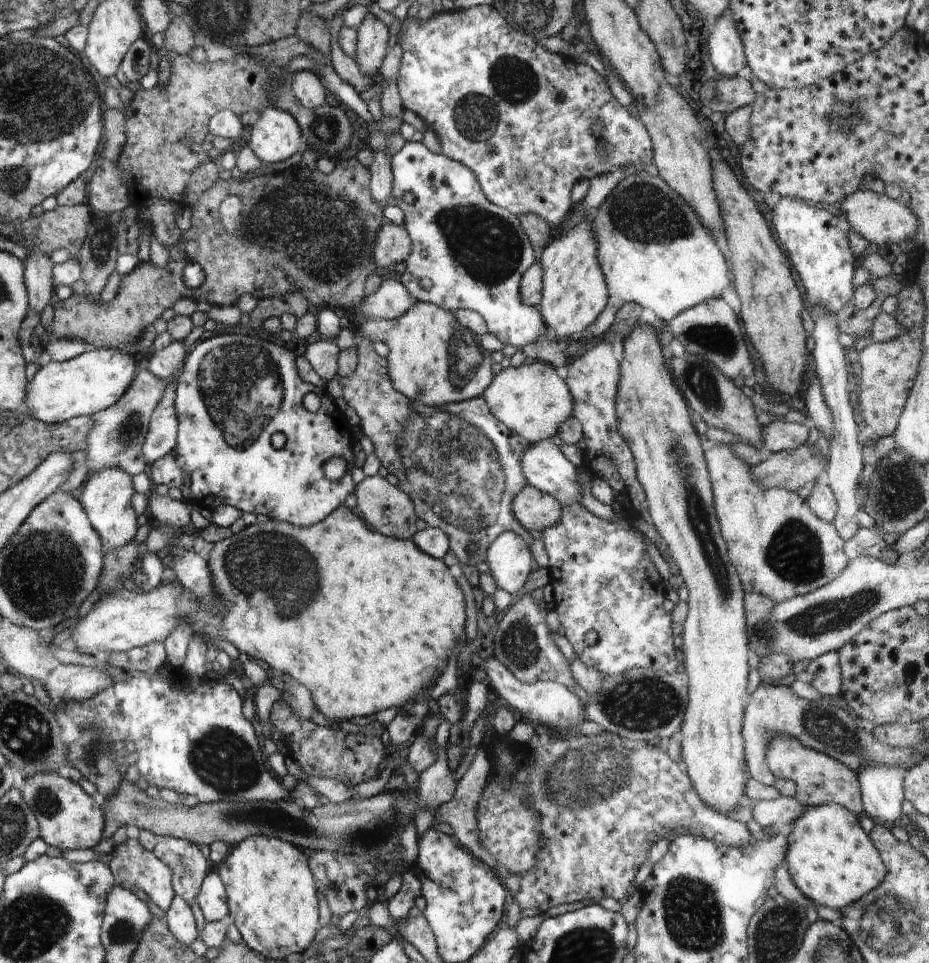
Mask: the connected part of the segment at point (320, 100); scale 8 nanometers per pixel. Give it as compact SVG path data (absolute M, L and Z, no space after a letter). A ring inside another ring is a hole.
M309 69L297 72L291 89L300 105L308 108L308 110L320 108L320 106L327 102L327 88L324 88L318 76Z

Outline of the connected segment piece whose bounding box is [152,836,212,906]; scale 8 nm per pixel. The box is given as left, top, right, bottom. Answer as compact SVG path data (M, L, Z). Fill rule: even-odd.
M162 837L161 840L154 846L152 855L158 858L171 873L171 886L175 896L180 896L184 900L192 903L196 900L204 878L212 869L212 866L207 858L204 858L200 848L184 839L176 839L173 837Z

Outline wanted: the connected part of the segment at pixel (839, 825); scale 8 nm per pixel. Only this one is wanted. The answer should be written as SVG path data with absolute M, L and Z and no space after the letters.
M838 804L809 807L791 824L785 864L794 885L814 906L842 910L876 890L888 870L869 836L861 828L860 817Z

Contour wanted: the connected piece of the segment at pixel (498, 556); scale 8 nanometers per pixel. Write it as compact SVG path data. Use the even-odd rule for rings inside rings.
M506 532L489 548L486 564L498 589L512 594L524 590L533 567L530 545L514 532Z

